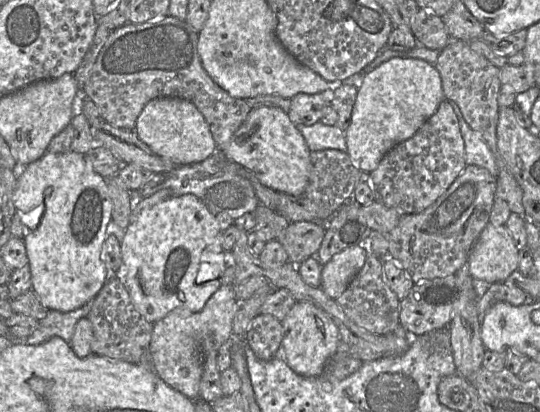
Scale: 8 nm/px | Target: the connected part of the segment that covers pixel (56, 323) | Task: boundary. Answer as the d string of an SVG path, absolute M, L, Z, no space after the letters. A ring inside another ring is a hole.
M91 299L80 308L69 312L48 310L46 316L39 320L38 328L30 336L17 340L25 341L27 345L38 345L52 337L60 337L70 344L77 322L90 312L93 301L94 299Z

